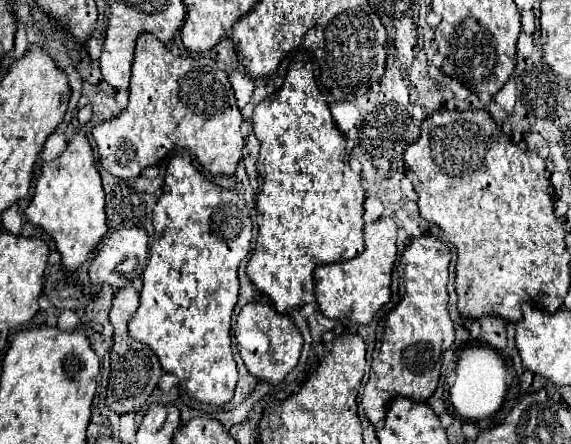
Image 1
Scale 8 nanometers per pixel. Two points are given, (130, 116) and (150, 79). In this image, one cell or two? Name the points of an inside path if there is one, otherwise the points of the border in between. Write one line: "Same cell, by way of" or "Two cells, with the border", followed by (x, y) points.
Same cell, by way of (135, 111)

